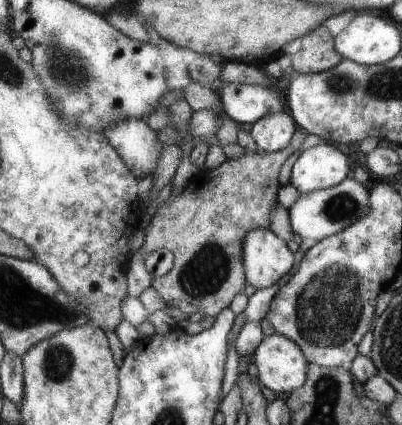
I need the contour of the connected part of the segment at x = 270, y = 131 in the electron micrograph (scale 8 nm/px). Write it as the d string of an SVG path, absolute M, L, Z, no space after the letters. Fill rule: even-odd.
M285 110L256 120L249 132L259 151L276 152L290 143L296 128Z

